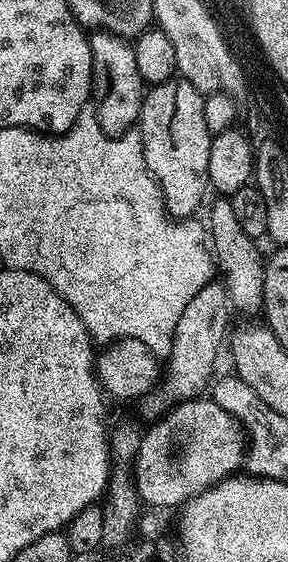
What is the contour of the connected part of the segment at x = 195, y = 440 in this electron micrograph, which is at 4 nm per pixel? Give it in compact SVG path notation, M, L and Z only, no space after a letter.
M192 398L176 403L174 407L172 412L164 414L163 420L144 431L139 453L133 457L135 491L144 505L152 504L155 508L178 509L206 488L212 488L220 480L238 473L245 460L245 438L240 425L228 412L221 410L221 406L217 406L214 400Z

